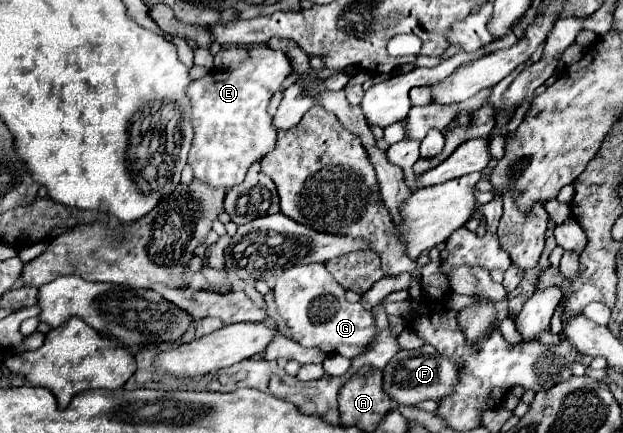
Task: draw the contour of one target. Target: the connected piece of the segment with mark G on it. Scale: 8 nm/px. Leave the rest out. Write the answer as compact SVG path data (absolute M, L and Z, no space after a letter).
M307 264L307 266L293 266L281 272L277 284L273 288L275 304L279 316L285 320L289 328L289 338L299 342L305 348L323 348L327 354L341 354L345 358L355 358L361 354L375 338L375 324L371 312L367 312L361 304L349 304L345 300L346 290L327 272L325 264Z

